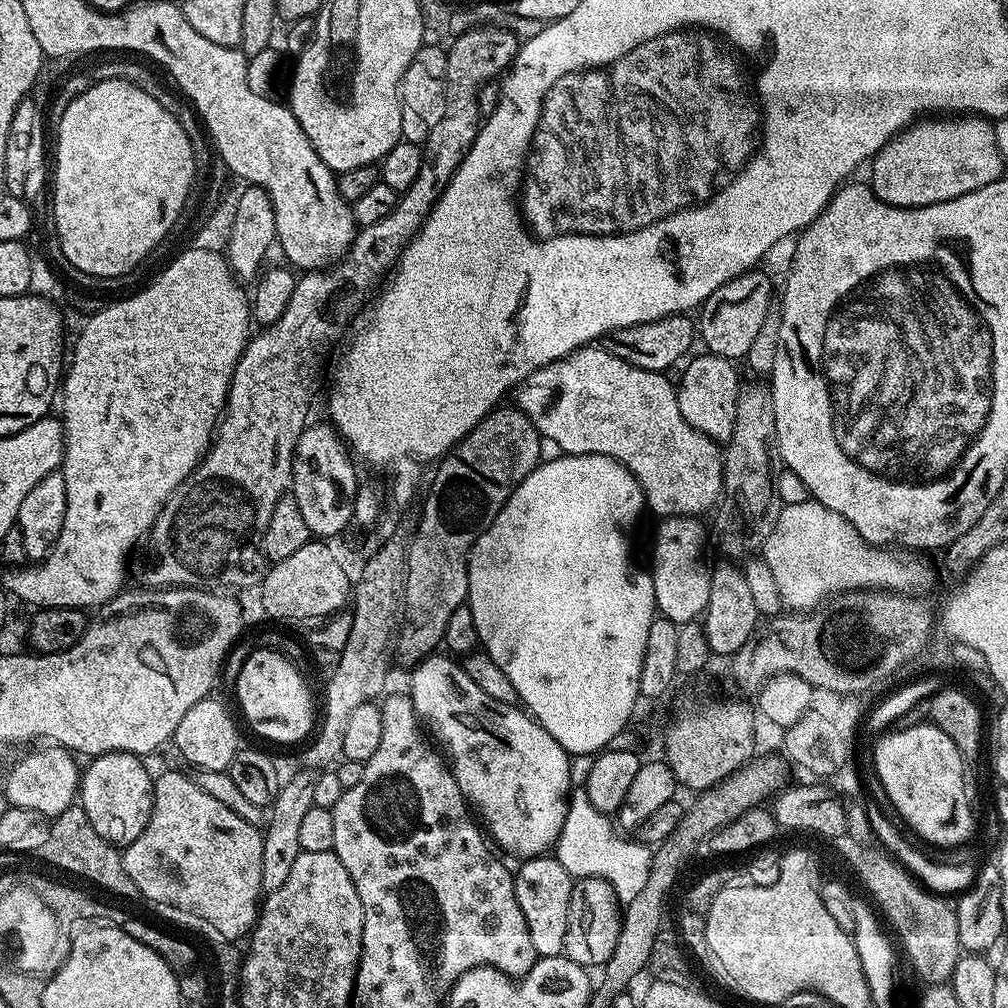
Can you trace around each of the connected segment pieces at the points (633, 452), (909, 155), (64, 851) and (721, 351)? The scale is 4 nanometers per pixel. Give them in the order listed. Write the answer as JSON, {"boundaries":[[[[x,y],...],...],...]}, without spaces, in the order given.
{"boundaries":[[[[589,346],[579,348],[571,352],[566,358],[555,360],[540,368],[534,374],[530,374],[521,382],[520,387],[515,389],[514,400],[515,407],[521,412],[526,413],[532,420],[532,425],[540,431],[541,436],[551,438],[552,441],[558,442],[561,453],[569,456],[577,456],[578,454],[602,454],[614,458],[622,466],[626,466],[626,470],[630,470],[630,474],[634,474],[634,478],[642,486],[644,491],[644,501],[649,509],[653,508],[657,512],[657,517],[667,518],[670,516],[694,516],[703,517],[703,512],[708,512],[717,507],[721,503],[722,493],[724,490],[724,456],[722,448],[715,440],[711,440],[706,434],[702,434],[702,430],[694,430],[690,426],[690,422],[686,422],[686,418],[682,418],[682,410],[678,410],[678,398],[676,397],[676,388],[668,381],[669,377],[663,372],[655,372],[654,370],[642,370],[638,366],[630,366],[630,362],[626,362],[622,358],[618,358],[609,352],[604,346]]],[[[975,114],[921,118],[892,137],[870,161],[872,193],[899,208],[921,208],[970,194],[1005,175],[1006,162],[994,142],[993,121]]],[[[73,806],[62,810],[52,820],[50,838],[47,847],[43,852],[55,861],[54,866],[76,869],[76,872],[83,872],[85,876],[91,876],[94,880],[99,880],[101,884],[108,885],[117,892],[125,892],[128,895],[138,891],[134,882],[130,882],[130,874],[126,874],[124,857],[121,849],[117,845],[111,844],[94,826],[90,826],[90,818],[86,818],[84,809]]],[[[761,270],[744,272],[738,278],[730,278],[706,302],[698,312],[698,336],[709,353],[714,356],[721,356],[733,362],[740,362],[745,359],[758,335],[758,329],[762,322],[766,322],[768,308],[774,303],[772,296],[772,280]]]]}

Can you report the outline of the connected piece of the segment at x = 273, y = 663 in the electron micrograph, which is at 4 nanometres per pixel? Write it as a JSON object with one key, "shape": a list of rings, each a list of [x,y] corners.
{"shape":[[[257,647],[255,651],[245,658],[244,665],[236,676],[236,700],[240,703],[240,712],[258,735],[265,736],[276,744],[296,744],[308,731],[313,731],[312,696],[308,693],[307,682],[304,681],[305,673],[278,651],[261,647]]]}

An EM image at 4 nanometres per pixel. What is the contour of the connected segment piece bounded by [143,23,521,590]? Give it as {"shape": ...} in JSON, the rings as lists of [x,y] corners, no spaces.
{"shape":[[[495,23],[469,28],[467,32],[459,33],[455,39],[452,48],[447,49],[442,111],[435,124],[429,127],[428,137],[423,142],[424,157],[422,170],[418,170],[418,178],[414,178],[410,190],[399,193],[394,210],[386,214],[386,218],[374,222],[374,226],[366,226],[357,231],[348,251],[337,263],[323,270],[305,271],[297,279],[294,294],[290,297],[282,318],[261,327],[260,333],[257,336],[255,333],[249,339],[232,375],[228,400],[224,403],[224,414],[220,417],[211,448],[200,465],[176,487],[172,497],[164,503],[160,517],[152,525],[152,549],[148,552],[152,565],[143,580],[147,587],[232,590],[228,588],[259,585],[266,571],[264,535],[268,532],[274,508],[278,506],[280,497],[292,487],[295,447],[298,446],[299,436],[310,420],[308,403],[312,400],[312,359],[316,356],[316,348],[322,347],[328,336],[342,331],[347,324],[349,327],[350,321],[365,303],[364,292],[370,291],[372,287],[375,289],[376,279],[380,275],[383,277],[400,259],[404,248],[430,214],[436,199],[440,197],[444,187],[458,170],[462,158],[470,150],[474,138],[480,133],[482,117],[477,100],[480,89],[508,71],[521,45],[511,28],[497,26]]]}

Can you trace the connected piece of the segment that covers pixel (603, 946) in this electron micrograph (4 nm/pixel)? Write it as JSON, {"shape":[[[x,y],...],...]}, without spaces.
{"shape":[[[582,877],[572,886],[570,914],[566,914],[566,942],[563,955],[589,970],[607,964],[618,946],[622,903],[610,882],[602,877]]]}

